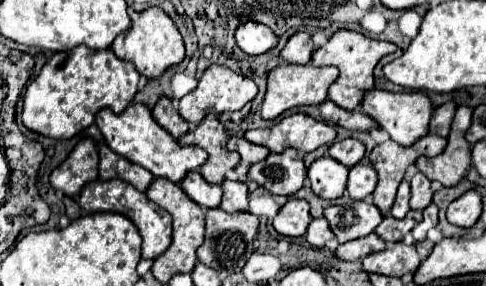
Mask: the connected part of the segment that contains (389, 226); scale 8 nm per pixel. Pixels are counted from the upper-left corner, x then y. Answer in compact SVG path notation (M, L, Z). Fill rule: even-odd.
M409 210L409 214L405 218L401 218L401 220L397 220L393 216L385 216L375 232L385 242L399 242L399 240L403 240L403 236L407 236L413 230L413 226L419 220L421 220L421 212L417 212L417 210Z

